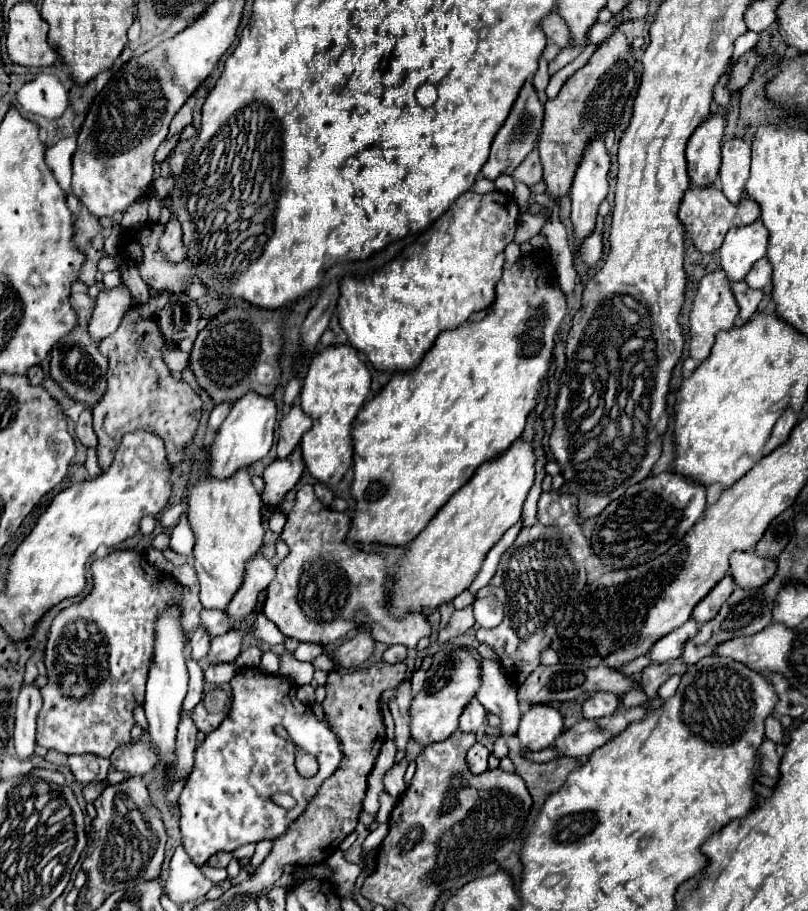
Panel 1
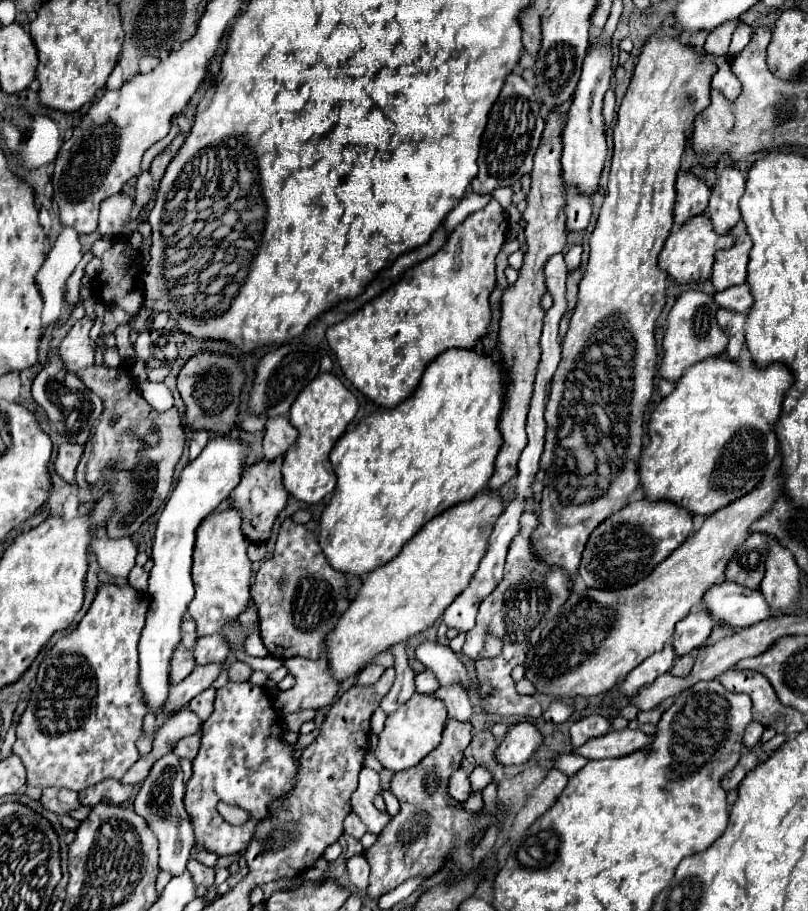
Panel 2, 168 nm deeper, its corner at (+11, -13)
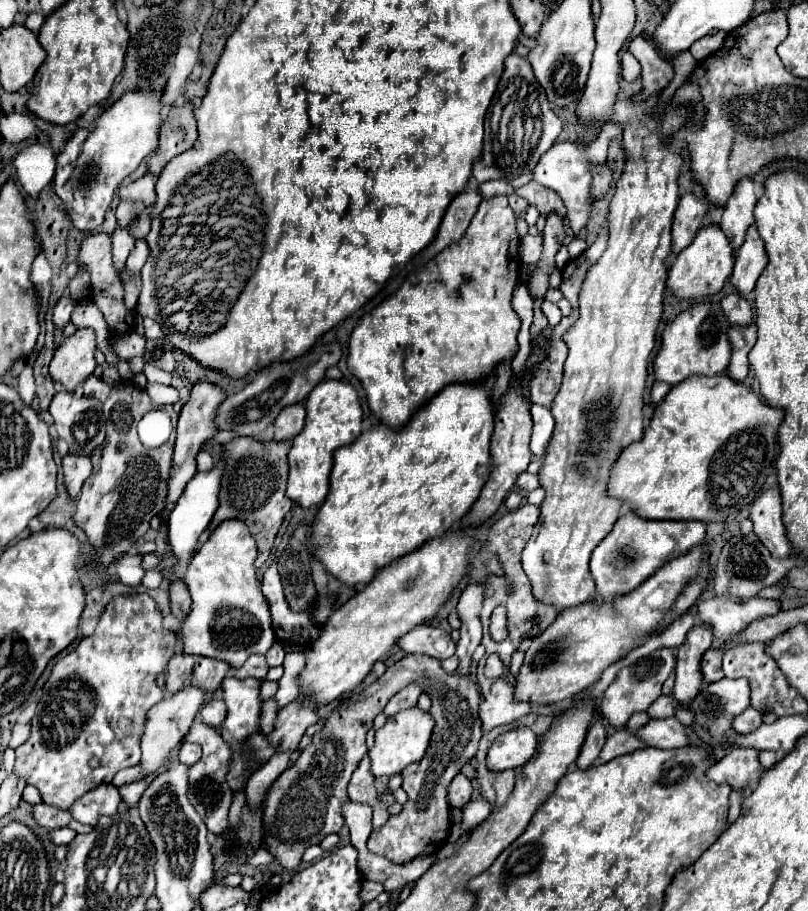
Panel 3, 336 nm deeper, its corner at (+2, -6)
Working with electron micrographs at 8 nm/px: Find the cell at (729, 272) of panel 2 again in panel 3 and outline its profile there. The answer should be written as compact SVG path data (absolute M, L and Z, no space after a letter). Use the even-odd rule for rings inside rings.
M751 224L745 236L743 246L737 252L735 258L735 268L731 274L731 284L739 290L739 294L749 294L755 288L755 282L759 274L763 272L767 264L767 254L765 254L765 242L761 240L757 226Z

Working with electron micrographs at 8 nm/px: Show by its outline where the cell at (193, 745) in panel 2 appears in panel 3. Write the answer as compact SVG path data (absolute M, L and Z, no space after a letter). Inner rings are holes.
M189 742L181 744L179 756L177 756L179 762L183 762L185 766L193 766L195 762L199 762L199 758L201 758L201 746L199 744L189 744Z

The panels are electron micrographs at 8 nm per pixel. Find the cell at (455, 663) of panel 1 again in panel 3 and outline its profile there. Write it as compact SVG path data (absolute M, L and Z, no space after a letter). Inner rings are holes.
M417 706L387 718L385 726L379 728L375 734L373 748L367 752L367 756L371 760L371 774L373 776L393 776L393 774L399 774L405 766L423 758L423 754L429 746L433 726L435 726L435 720L431 718L431 714L421 712Z

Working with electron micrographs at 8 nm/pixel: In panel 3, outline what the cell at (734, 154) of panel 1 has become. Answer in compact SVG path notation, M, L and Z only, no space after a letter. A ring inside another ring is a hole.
M743 178L735 186L735 192L731 194L731 198L729 198L727 206L725 206L725 212L723 212L721 230L725 232L725 236L731 242L731 248L735 252L743 244L747 228L753 224L753 208L757 204L753 188L755 188L753 180Z

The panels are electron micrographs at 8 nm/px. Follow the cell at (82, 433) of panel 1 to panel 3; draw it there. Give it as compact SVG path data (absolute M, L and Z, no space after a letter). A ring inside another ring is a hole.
M67 454L63 458L63 484L67 494L77 500L83 482L89 478L91 474L91 460L83 458L83 456L73 456Z

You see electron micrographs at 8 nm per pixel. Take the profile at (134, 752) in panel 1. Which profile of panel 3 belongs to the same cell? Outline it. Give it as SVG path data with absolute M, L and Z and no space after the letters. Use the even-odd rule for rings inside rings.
M103 784L103 786L97 786L95 790L83 794L83 798L79 798L69 808L69 814L73 820L77 820L81 824L95 826L101 816L115 814L119 804L121 804L119 790L113 784Z

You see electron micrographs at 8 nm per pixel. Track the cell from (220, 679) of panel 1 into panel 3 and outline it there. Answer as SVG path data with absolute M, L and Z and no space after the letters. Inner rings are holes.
M211 698L211 700L203 706L203 710L201 710L201 720L203 720L207 726L215 728L215 730L219 730L219 726L223 724L223 718L225 718L225 716L227 716L225 702L223 702L223 700L217 700L217 698Z

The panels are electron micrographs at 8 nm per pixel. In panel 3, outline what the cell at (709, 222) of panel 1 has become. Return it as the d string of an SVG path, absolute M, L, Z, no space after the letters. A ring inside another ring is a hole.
M717 226L701 228L693 240L691 246L687 246L679 256L675 258L673 266L669 268L667 288L679 298L679 300L699 300L707 294L717 294L725 280L731 276L733 270L733 250L729 246L729 240Z

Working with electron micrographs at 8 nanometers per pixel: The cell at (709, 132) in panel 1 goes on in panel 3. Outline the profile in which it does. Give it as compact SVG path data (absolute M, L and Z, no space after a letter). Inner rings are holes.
M685 194L675 210L675 220L673 220L673 234L671 234L671 256L677 256L679 250L687 248L697 230L701 228L701 222L705 214L709 212L709 202L705 198L695 198L693 194Z

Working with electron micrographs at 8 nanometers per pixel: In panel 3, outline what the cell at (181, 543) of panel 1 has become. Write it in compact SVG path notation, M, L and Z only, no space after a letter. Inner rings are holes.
M219 460L213 470L203 472L203 474L195 474L191 478L191 482L187 484L183 496L179 498L175 510L169 516L169 522L167 522L167 540L169 540L171 550L179 556L179 564L173 566L173 572L179 574L179 576L185 574L185 568L187 568L187 564L191 560L191 550L197 544L201 532L209 526L209 522L211 522L211 518L213 518L213 514L215 514L215 510L219 506L217 496L219 496L219 482L221 482L223 466L225 466L223 460Z

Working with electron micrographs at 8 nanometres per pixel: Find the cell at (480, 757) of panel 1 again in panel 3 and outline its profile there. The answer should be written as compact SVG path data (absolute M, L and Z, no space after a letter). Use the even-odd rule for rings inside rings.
M457 774L447 790L447 800L449 800L449 806L451 808L463 808L469 800L471 800L471 794L473 794L473 786L471 786L471 780L465 778L463 774Z

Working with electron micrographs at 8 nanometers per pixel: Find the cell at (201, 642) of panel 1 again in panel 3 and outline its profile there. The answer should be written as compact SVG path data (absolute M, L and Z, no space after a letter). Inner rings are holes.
M179 652L169 660L167 678L165 678L165 690L169 694L179 692L183 688L183 684L191 678L193 662L195 662L193 656L185 656L185 654L179 654Z

